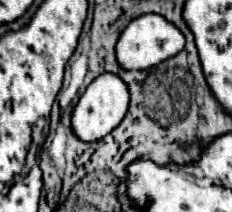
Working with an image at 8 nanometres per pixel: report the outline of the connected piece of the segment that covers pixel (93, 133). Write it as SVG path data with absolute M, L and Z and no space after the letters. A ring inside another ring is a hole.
M100 74L88 88L86 92L80 96L74 112L72 112L72 128L74 134L84 140L84 142L92 142L92 140L100 140L106 134L110 134L126 116L130 106L130 90L126 86L126 82L118 76L118 74Z

